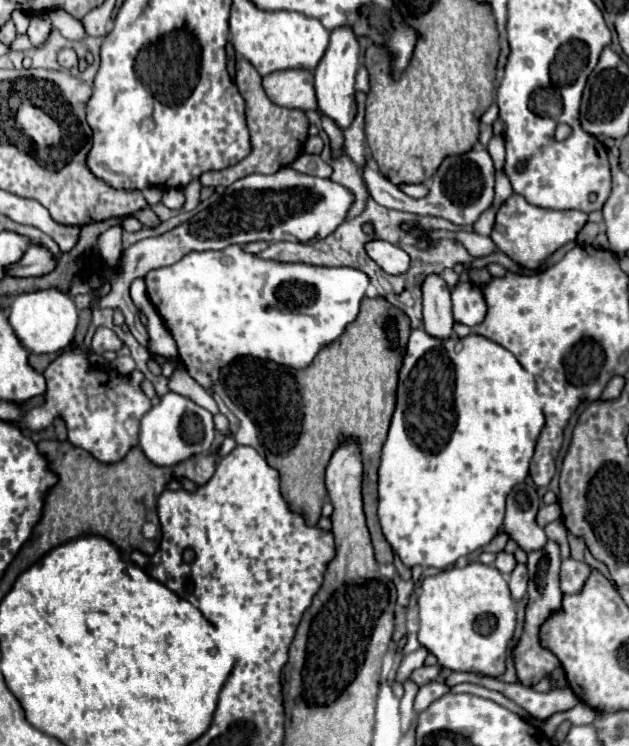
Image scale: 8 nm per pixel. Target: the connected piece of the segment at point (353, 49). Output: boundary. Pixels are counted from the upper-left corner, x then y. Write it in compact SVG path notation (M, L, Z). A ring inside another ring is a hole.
M336 28L330 32L330 46L322 56L320 64L314 70L314 88L318 98L318 110L322 116L328 116L336 122L342 130L350 128L352 120L356 118L356 90L354 90L354 76L358 70L358 52L360 44L350 28Z

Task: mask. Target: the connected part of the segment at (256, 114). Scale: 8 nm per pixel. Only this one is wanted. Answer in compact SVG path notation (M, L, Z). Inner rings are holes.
M240 58L236 62L236 86L240 94L246 100L246 120L250 128L250 142L252 142L252 154L238 162L236 166L218 170L218 172L206 172L200 176L202 186L228 186L236 180L248 176L248 174L274 174L280 168L294 162L304 146L304 140L308 136L308 120L302 110L288 110L272 104L262 88L262 76L254 70L254 66Z

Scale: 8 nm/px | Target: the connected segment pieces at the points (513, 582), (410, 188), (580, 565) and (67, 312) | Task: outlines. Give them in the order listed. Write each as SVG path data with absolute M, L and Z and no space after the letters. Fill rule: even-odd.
M516 564L514 572L510 574L510 592L512 592L512 598L518 602L524 598L526 594L526 586L528 586L528 572L526 572L526 566L524 564Z
M400 184L400 188L412 196L412 198L424 198L428 196L428 186L426 184Z
M572 558L562 560L560 570L560 588L564 594L576 594L590 574L590 566L586 562L576 562Z
M40 290L32 294L16 296L10 314L8 314L10 326L16 334L16 338L22 342L22 346L32 354L54 354L72 344L76 322L78 322L78 310L74 306L74 300L60 292L60 290Z

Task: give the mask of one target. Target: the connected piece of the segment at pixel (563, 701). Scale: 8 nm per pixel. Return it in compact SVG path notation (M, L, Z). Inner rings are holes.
M452 672L446 678L448 686L460 684L460 682L472 682L472 684L482 684L486 688L498 690L502 692L506 698L514 700L518 706L522 706L530 716L544 720L556 712L566 712L570 708L574 708L580 700L578 696L572 692L570 686L566 688L554 688L552 692L534 692L528 686L522 684L506 684L500 678L484 678L478 674L466 674L466 672Z

